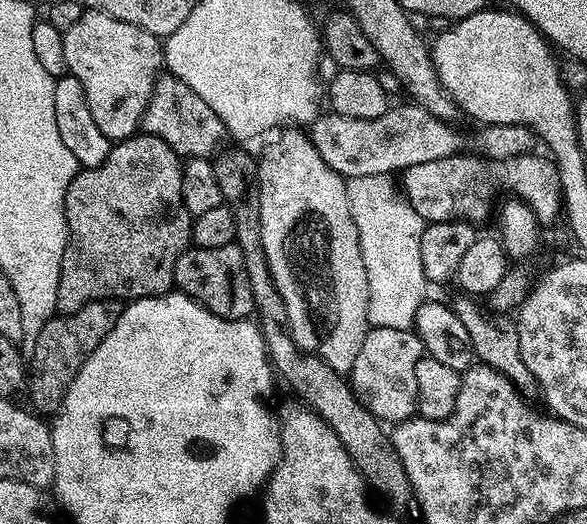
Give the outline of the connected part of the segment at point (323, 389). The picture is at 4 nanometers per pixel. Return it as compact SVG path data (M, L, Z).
M220 150L213 159L217 185L221 185L224 204L233 213L233 221L237 228L234 242L245 257L249 285L253 289L254 314L260 329L263 330L267 354L271 357L278 378L282 382L284 379L303 398L300 400L312 411L316 411L329 425L329 429L333 429L333 433L337 433L341 445L345 445L345 453L349 453L353 465L366 479L368 488L376 496L379 494L388 503L388 508L412 506L413 496L405 465L401 465L401 457L397 457L397 449L391 443L391 436L385 430L384 424L375 418L375 414L355 394L354 387L340 372L325 365L325 361L308 351L302 351L293 341L287 329L285 301L273 281L265 257L265 245L261 241L261 201L256 156L251 156L247 151L227 150Z

